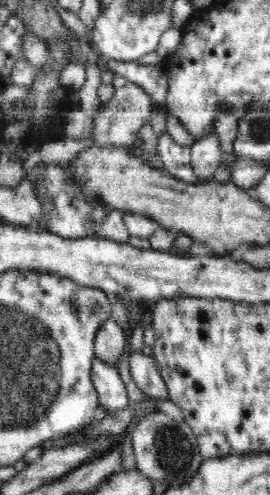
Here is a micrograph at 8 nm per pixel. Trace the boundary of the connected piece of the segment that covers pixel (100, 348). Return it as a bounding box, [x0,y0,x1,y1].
[94,317,128,368]

